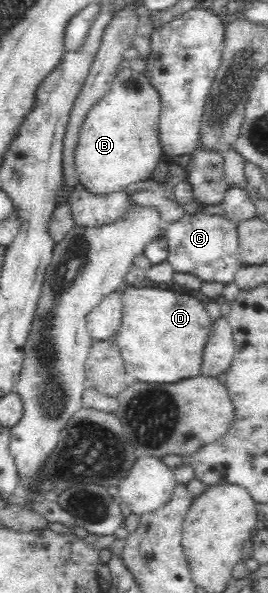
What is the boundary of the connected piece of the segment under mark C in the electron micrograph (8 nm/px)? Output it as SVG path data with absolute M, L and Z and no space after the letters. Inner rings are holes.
M182 214L172 223L166 223L164 228L164 240L168 245L167 260L174 272L188 272L198 276L204 282L222 282L230 284L234 280L236 271L243 264L238 252L238 228L237 224L222 215Z

